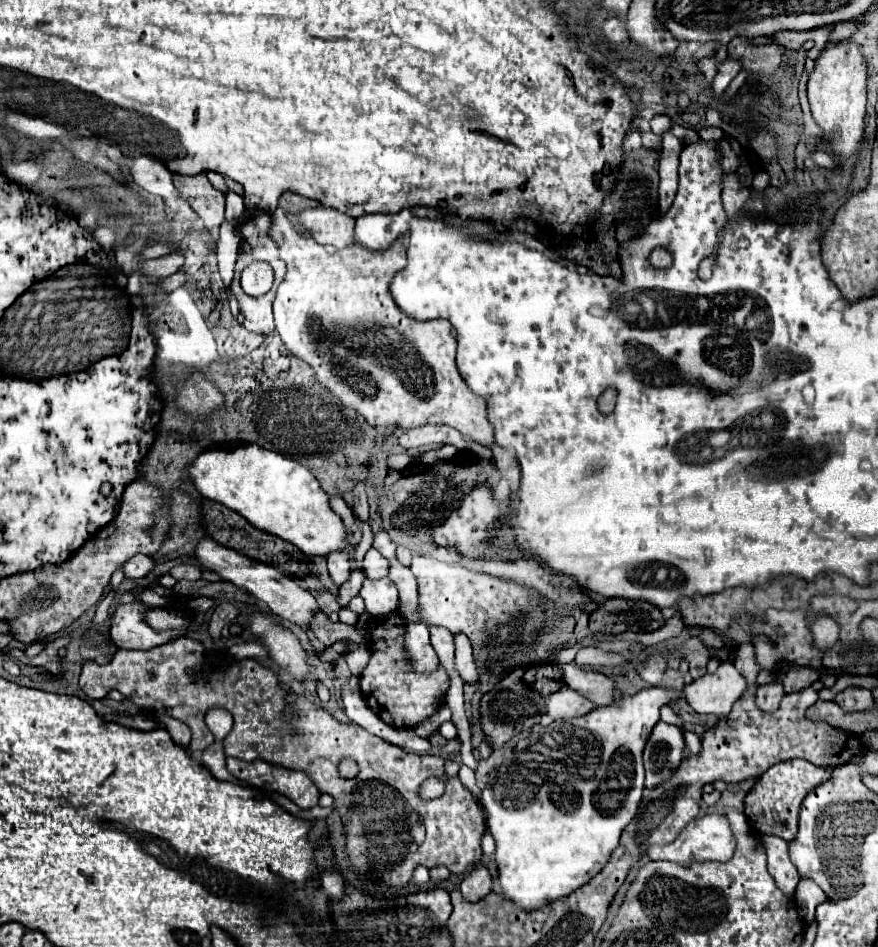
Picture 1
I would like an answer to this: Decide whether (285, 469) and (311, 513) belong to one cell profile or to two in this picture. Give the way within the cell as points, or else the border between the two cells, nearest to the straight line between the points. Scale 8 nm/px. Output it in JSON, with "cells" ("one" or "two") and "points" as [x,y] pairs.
{"cells":"one","points":[[287,496],[305,514]]}

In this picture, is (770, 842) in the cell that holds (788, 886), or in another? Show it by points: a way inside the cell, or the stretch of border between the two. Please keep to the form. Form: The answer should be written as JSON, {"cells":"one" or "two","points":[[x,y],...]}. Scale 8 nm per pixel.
{"cells":"one","points":[[785,883],[777,863]]}

